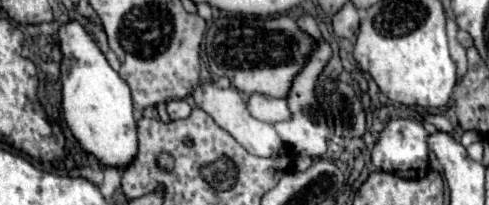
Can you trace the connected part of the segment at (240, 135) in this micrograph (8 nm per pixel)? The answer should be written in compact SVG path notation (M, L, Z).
M213 82L204 83L194 90L194 100L198 104L198 108L202 108L206 114L210 114L214 118L214 122L224 128L226 132L230 132L234 136L234 140L244 146L250 154L254 156L262 156L262 158L274 158L280 154L280 150L284 148L282 138L274 132L272 124L260 122L256 118L252 118L246 110L246 102L242 100L240 92L236 88L218 88Z

